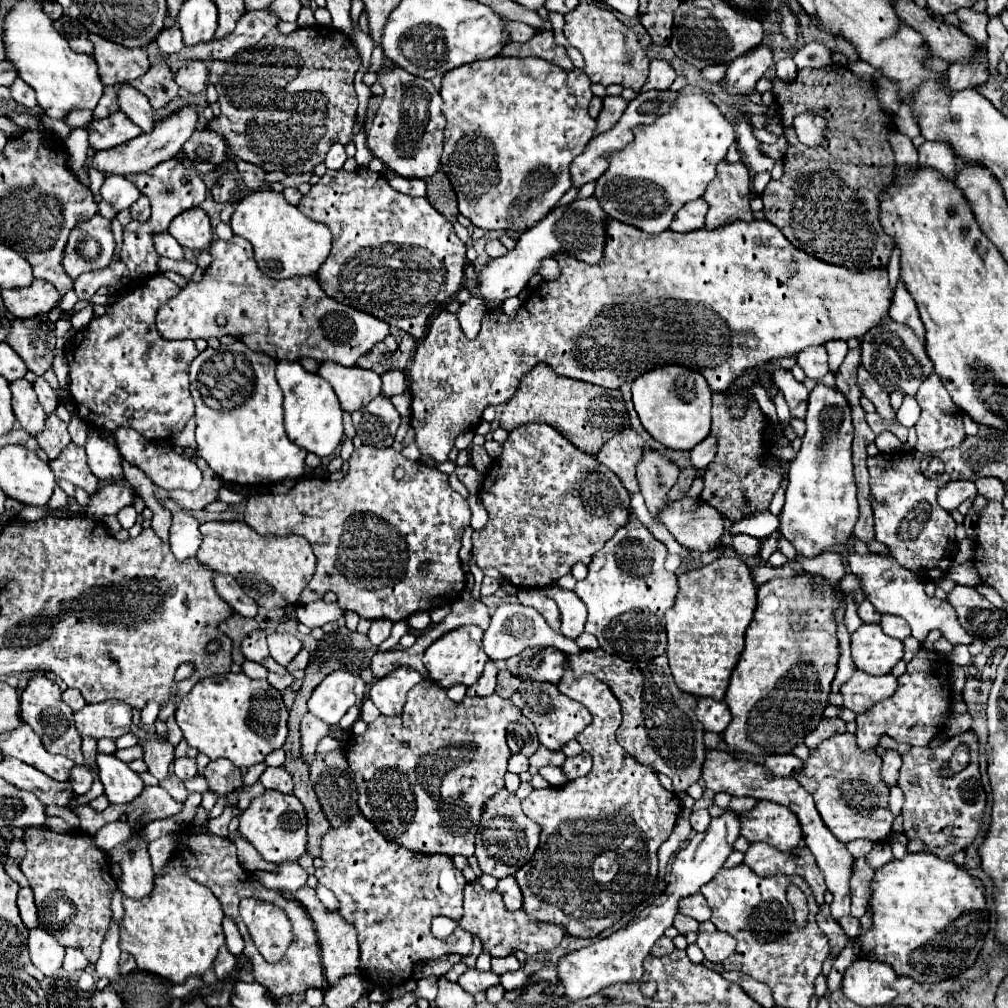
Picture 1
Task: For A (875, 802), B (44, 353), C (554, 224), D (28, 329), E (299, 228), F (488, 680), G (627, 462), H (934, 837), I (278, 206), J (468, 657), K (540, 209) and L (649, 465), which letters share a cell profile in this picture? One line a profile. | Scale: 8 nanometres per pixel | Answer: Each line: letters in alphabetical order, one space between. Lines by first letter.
A
B D
C
E I
F
G
H
J
K
L

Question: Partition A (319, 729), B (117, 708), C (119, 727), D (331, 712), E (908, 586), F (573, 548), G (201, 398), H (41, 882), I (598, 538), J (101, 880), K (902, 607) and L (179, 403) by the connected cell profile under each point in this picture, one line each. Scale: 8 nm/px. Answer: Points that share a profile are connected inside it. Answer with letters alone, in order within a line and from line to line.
A
B C
D
E K
F I
G
H J
L

